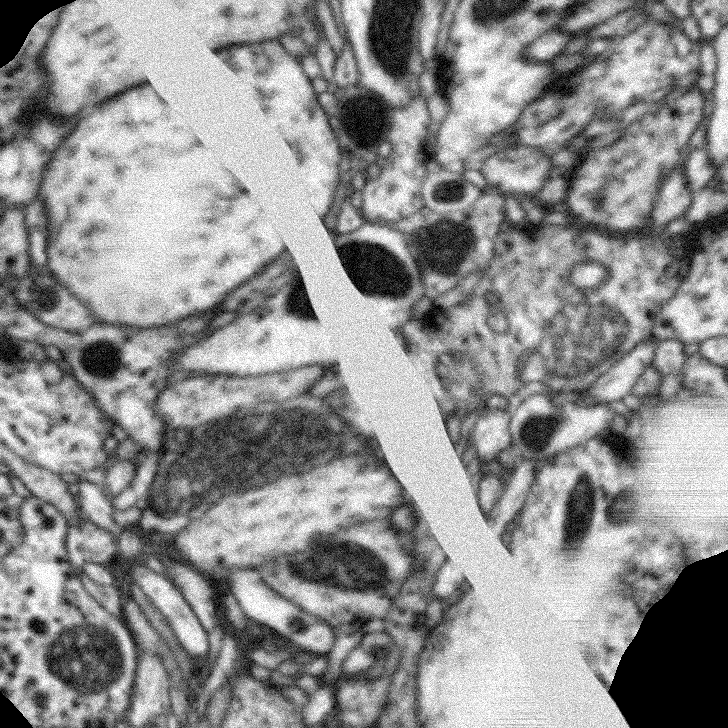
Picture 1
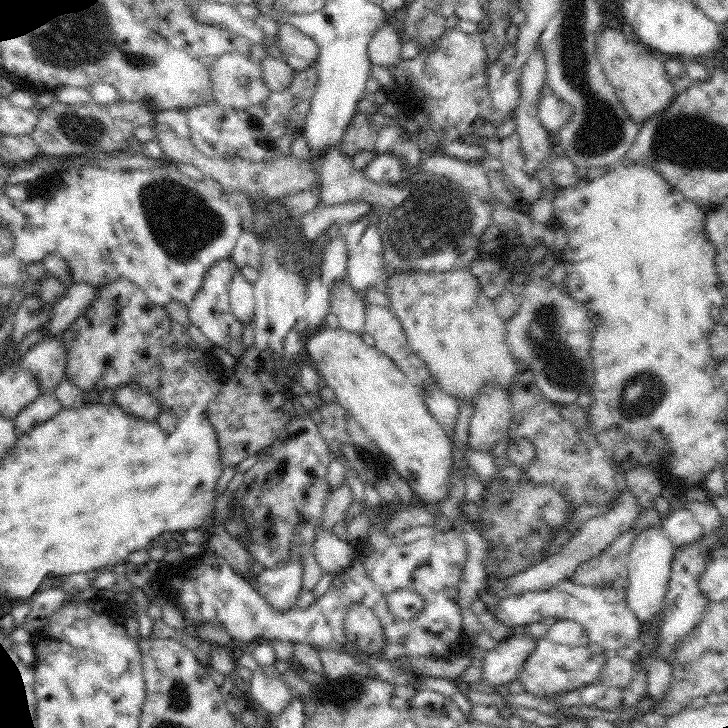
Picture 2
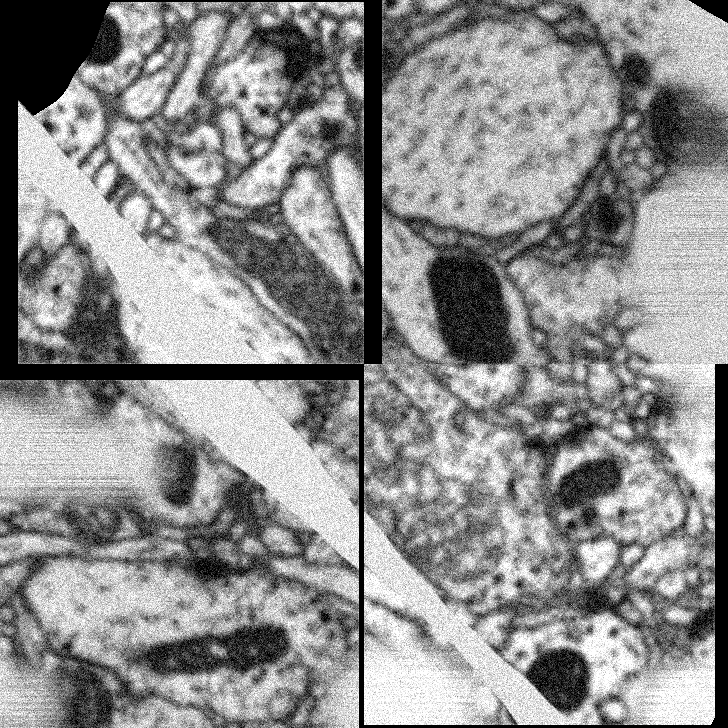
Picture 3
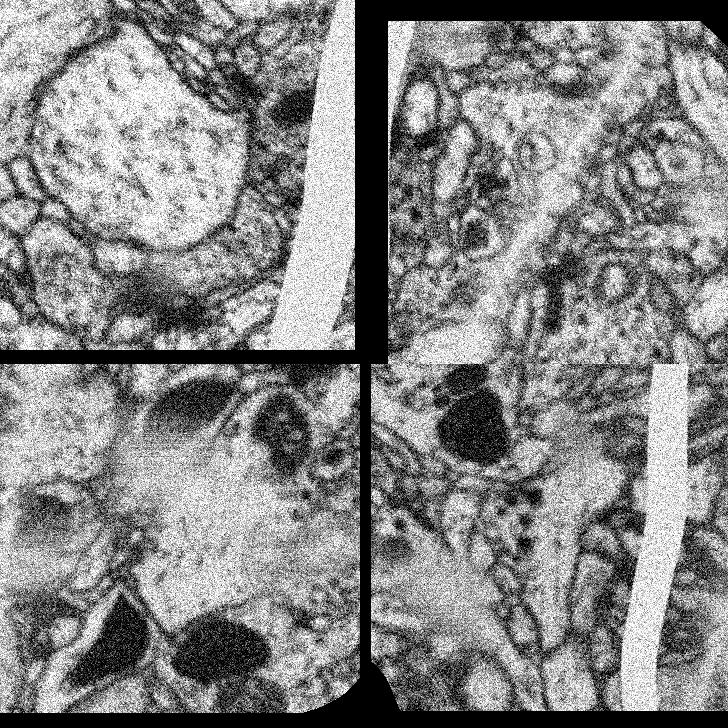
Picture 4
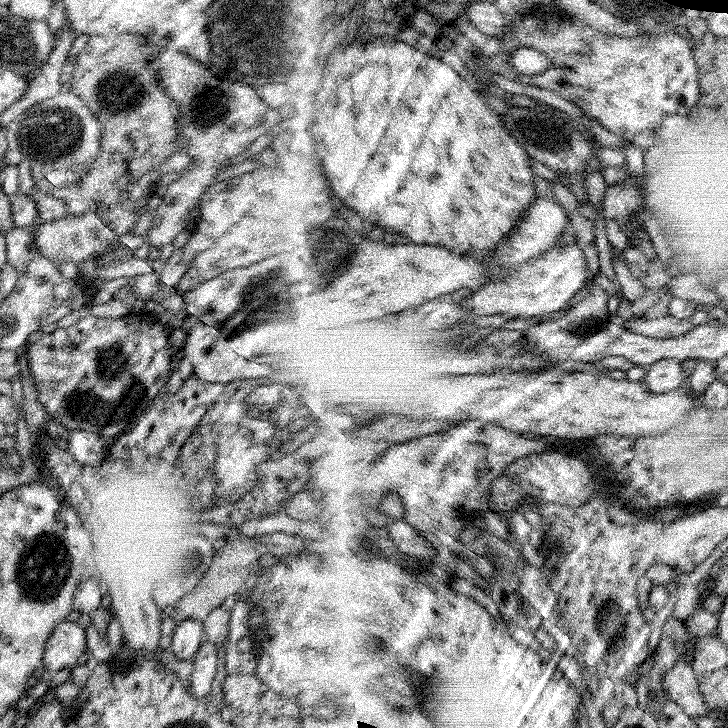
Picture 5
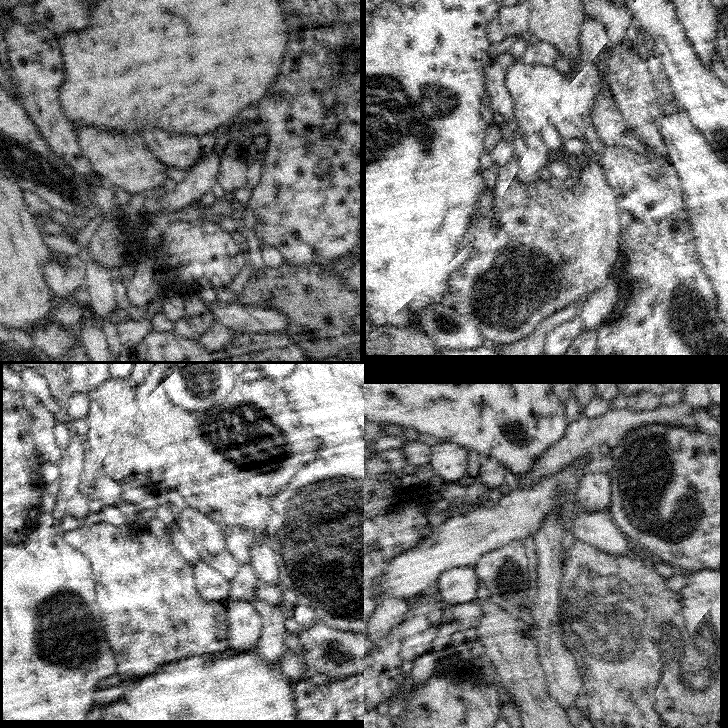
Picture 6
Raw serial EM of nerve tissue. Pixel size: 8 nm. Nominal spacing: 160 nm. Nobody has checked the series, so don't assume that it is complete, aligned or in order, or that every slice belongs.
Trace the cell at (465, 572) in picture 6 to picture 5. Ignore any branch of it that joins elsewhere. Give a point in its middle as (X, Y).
(186, 638)

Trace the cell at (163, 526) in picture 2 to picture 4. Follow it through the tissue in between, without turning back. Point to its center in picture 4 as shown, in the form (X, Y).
(130, 145)

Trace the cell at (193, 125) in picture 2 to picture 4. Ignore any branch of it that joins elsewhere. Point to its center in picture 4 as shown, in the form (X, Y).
(531, 530)

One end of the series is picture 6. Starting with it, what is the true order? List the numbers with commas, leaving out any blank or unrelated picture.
6, 5, 3, 1, 4, 2

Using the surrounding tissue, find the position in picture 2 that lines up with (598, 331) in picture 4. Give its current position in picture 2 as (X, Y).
(532, 486)

